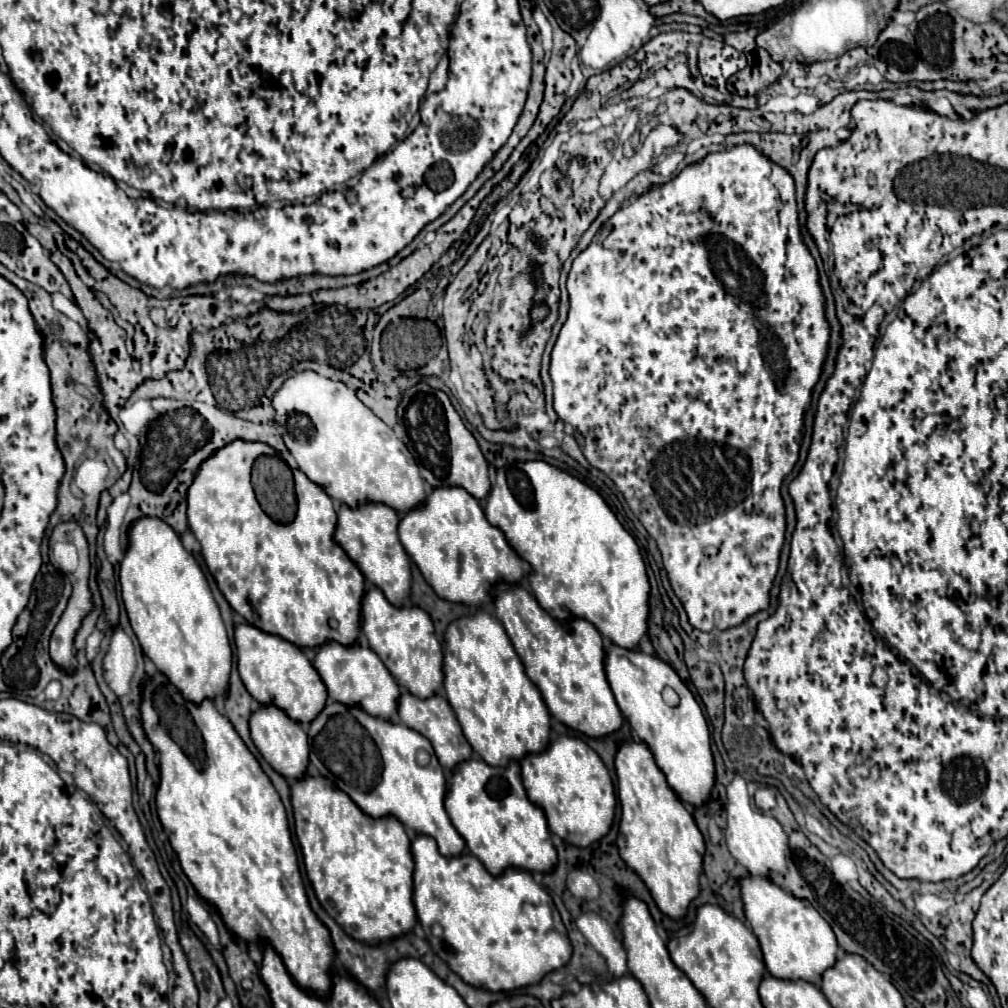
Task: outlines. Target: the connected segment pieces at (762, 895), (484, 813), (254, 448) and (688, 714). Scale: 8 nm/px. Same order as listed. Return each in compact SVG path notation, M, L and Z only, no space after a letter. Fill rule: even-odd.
M747 875L737 879L737 885L741 887L745 919L759 941L767 971L779 979L805 979L819 985L821 973L835 963L837 951L837 939L829 923L809 901L783 891L767 877Z
M465 759L453 771L451 779L447 779L447 795L445 795L445 809L455 825L455 829L465 839L469 853L475 853L491 873L501 873L507 867L517 867L523 871L551 871L557 861L555 847L549 837L547 821L543 811L529 801L521 777L519 777L519 761L511 761L507 767L493 767L487 765L483 759Z
M235 439L231 443L227 443L225 447L217 449L213 455L209 455L205 461L201 461L199 465L199 471L195 473L195 479L187 491L187 517L189 517L189 527L193 531L193 535L197 537L197 541L201 543L201 553L203 553L203 559L211 571L211 575L215 577L221 593L225 595L225 599L229 601L229 605L243 615L243 619L267 633L273 633L273 635L279 635L287 641L291 641L293 645L297 647L319 647L327 641L337 641L341 645L353 645L357 641L357 629L359 629L359 609L361 609L361 599L363 599L363 593L365 593L365 577L363 573L359 571L359 567L349 559L349 555L343 551L343 547L339 543L335 543L333 539L333 533L335 533L335 509L333 509L333 501L327 493L323 493L323 489L315 483L311 483L299 469L295 469L295 485L297 485L297 499L299 499L299 513L295 515L295 509L297 509L297 501L295 501L295 489L293 489L293 475L291 475L291 469L289 465L279 457L279 455L273 455L273 457L259 457L259 455L269 455L273 449L265 443L251 443L251 441L245 441L245 439Z
M615 643L605 645L605 673L619 709L637 737L653 751L669 787L681 797L681 801L699 805L699 801L711 793L711 785L715 783L715 767L709 747L707 721L693 693L685 687L675 669L657 655L649 655L641 649L623 649ZM667 685L671 685L679 695L679 703L675 707L669 707L661 697Z

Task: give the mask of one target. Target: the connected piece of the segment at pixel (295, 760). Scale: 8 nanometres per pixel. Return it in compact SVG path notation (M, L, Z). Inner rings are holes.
M259 705L249 717L249 729L251 729L251 739L255 747L261 751L265 761L275 771L279 771L285 779L299 779L305 775L307 761L309 761L309 743L301 723L291 719L277 705Z

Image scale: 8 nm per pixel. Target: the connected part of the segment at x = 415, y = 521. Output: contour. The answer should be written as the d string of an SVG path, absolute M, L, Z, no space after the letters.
M435 487L427 495L427 499L403 515L399 521L399 539L411 559L417 563L425 581L433 587L433 591L453 603L481 605L483 601L491 601L491 585L495 581L519 581L523 575L531 571L527 561L523 561L507 543L503 531L483 517L483 509L479 501L461 487Z

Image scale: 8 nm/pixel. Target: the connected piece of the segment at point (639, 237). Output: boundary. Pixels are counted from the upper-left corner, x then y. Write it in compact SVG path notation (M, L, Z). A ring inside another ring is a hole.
M749 143L709 153L703 161L687 165L669 183L653 185L647 193L635 197L631 205L621 207L599 229L591 245L575 257L567 277L567 293L567 321L553 345L549 365L555 413L561 421L575 427L583 439L581 449L587 461L613 479L631 511L657 541L669 583L683 603L689 623L699 631L711 631L713 627L725 631L745 623L751 615L769 607L769 591L779 571L779 557L785 543L781 483L799 459L805 413L811 407L813 389L821 377L831 337L819 271L801 237L793 177ZM769 337L773 337L777 347L769 347Z

